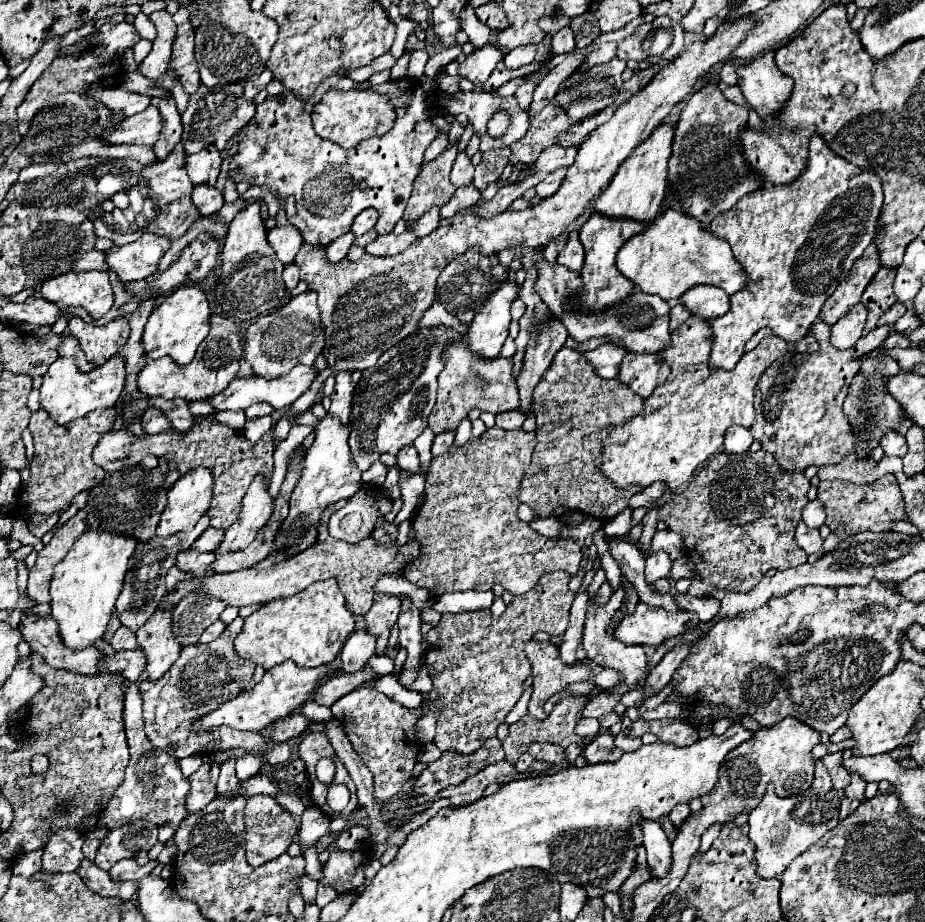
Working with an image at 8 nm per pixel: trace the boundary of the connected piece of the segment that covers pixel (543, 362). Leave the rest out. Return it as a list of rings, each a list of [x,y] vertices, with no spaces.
[[[549,314],[543,322],[533,322],[531,338],[523,358],[523,368],[517,376],[517,388],[521,396],[519,412],[529,414],[533,406],[533,390],[549,368],[553,356],[563,348],[567,336],[567,328],[553,314]]]

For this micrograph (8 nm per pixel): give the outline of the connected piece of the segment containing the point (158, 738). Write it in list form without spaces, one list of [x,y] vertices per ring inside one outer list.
[[[235,618],[227,626],[227,630],[211,644],[183,648],[179,660],[161,680],[143,680],[139,684],[143,696],[145,732],[153,746],[167,750],[169,744],[177,744],[177,758],[185,758],[191,754],[213,754],[229,748],[245,748],[249,754],[259,756],[269,748],[269,738],[265,732],[237,732],[228,726],[219,726],[209,732],[191,734],[191,726],[195,724],[195,720],[199,720],[205,712],[215,710],[215,706],[233,700],[245,690],[247,682],[253,678],[255,664],[241,662],[233,646],[233,640],[241,632],[241,628],[243,618]]]

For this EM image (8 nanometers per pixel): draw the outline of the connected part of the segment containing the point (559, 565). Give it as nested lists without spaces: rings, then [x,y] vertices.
[[[495,426],[481,438],[471,438],[465,446],[453,446],[449,452],[433,458],[427,472],[423,506],[413,516],[417,540],[405,544],[401,550],[395,544],[377,544],[371,536],[361,544],[345,544],[329,536],[325,542],[315,542],[305,552],[265,570],[251,568],[181,582],[165,594],[161,608],[175,608],[183,596],[201,590],[227,606],[241,608],[281,600],[305,590],[313,582],[336,578],[348,609],[357,616],[365,616],[373,602],[373,586],[383,574],[405,576],[409,582],[427,588],[433,598],[457,590],[491,590],[493,584],[503,584],[511,594],[525,594],[547,572],[565,570],[577,576],[581,568],[577,540],[545,538],[517,518],[517,492],[531,464],[535,444],[535,432],[507,432]]]

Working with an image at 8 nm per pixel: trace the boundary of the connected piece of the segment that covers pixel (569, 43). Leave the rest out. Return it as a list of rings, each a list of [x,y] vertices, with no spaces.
[[[565,26],[553,36],[553,54],[569,54],[573,50],[575,50],[573,30],[569,26]]]

